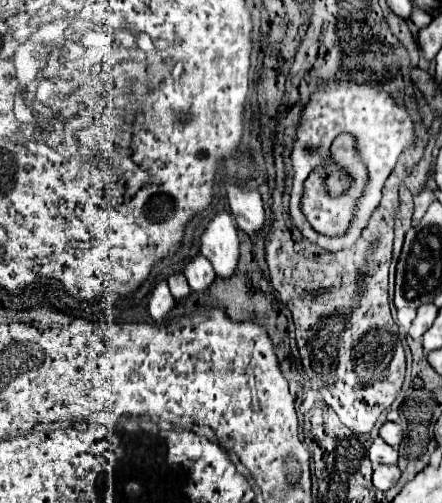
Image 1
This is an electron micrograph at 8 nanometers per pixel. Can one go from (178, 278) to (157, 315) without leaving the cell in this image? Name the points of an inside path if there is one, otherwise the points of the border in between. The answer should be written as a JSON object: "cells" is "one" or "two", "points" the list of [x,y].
{"cells":"two","points":[[167,280],[170,291],[172,292],[172,295],[174,296],[174,299],[176,301]]}

